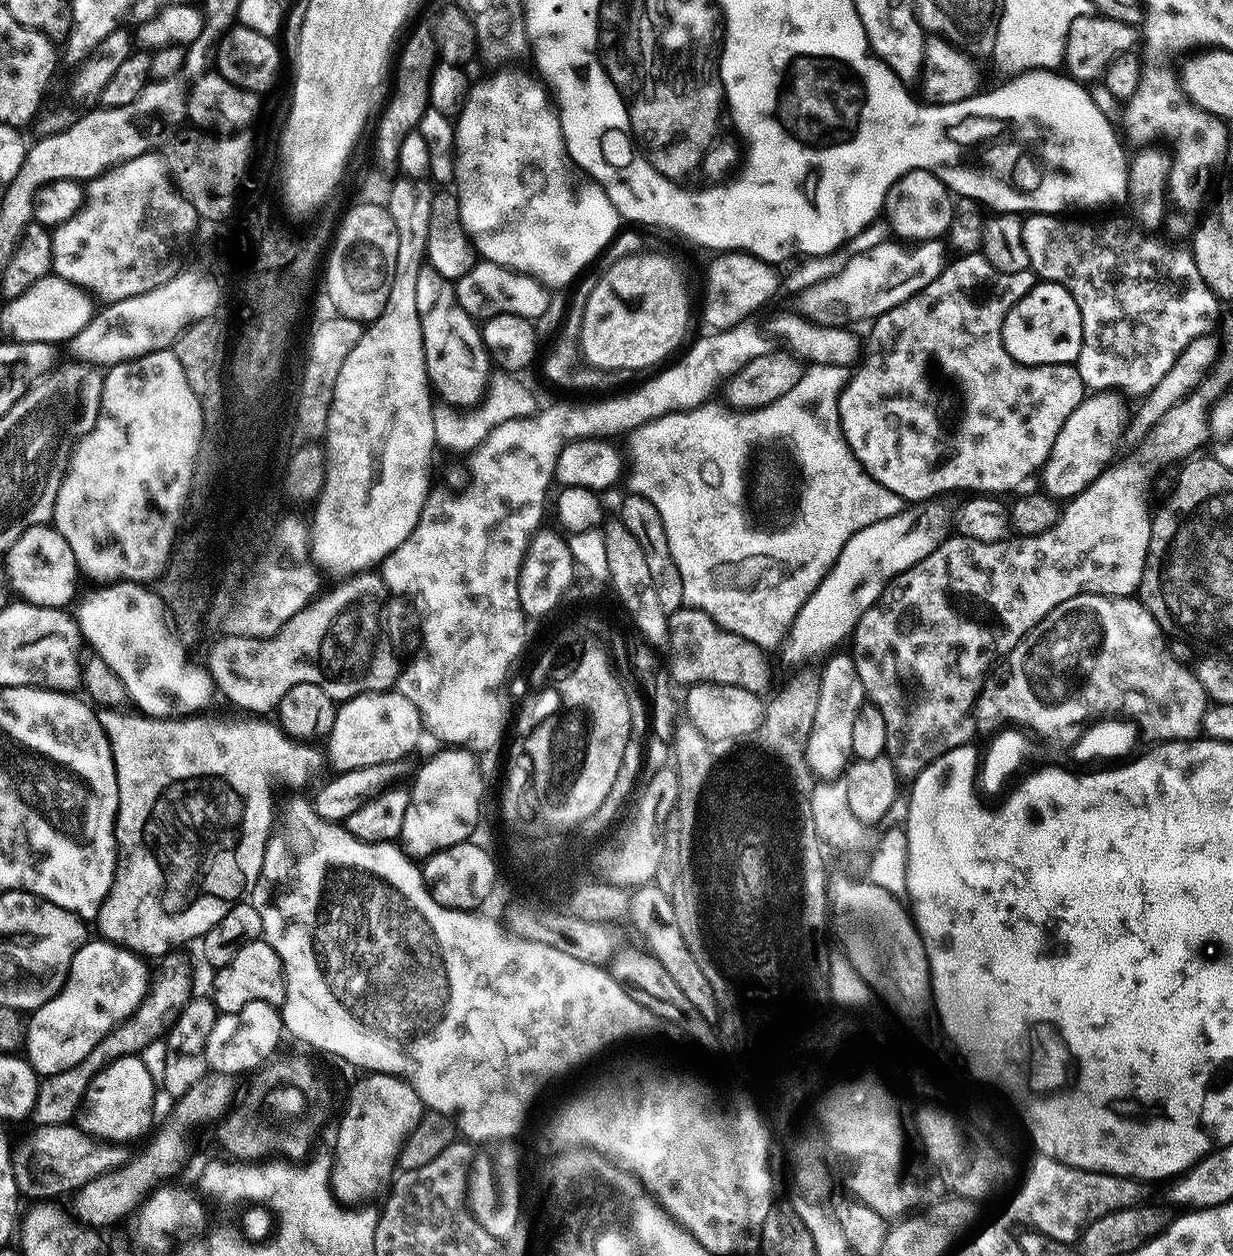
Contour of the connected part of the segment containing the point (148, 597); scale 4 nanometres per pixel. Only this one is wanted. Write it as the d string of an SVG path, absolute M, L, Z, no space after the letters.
M108 582L105 588L96 588L84 601L75 605L74 619L79 635L88 639L91 651L100 656L118 674L124 687L125 697L133 700L135 707L146 716L179 718L189 715L193 710L204 710L214 695L214 683L207 667L191 664L188 661L189 649L179 644L170 617L163 602L151 587L131 582Z

